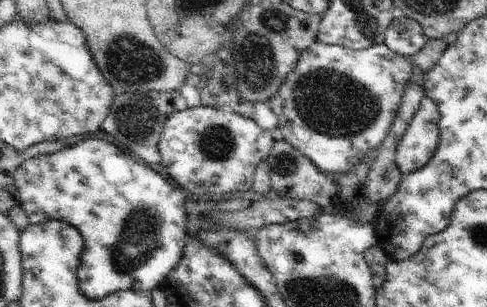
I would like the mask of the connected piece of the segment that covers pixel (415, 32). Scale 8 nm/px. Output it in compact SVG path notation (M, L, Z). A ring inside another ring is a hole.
M399 17L389 24L384 43L393 52L412 57L427 44L427 39L422 26L416 20Z

